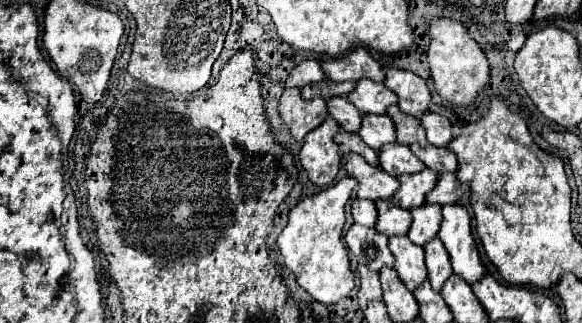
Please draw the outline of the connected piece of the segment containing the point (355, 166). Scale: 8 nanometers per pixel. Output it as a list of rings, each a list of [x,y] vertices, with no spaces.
[[[355,152],[349,154],[345,170],[357,180],[357,198],[375,202],[379,198],[391,198],[399,188],[399,180],[395,176],[383,172],[379,166],[369,166],[363,156],[355,156]]]

